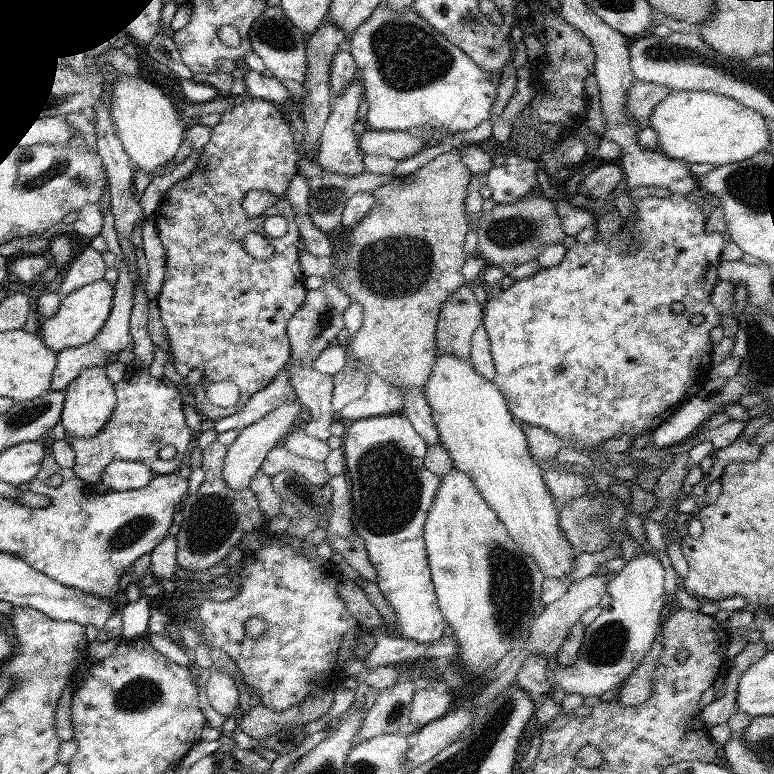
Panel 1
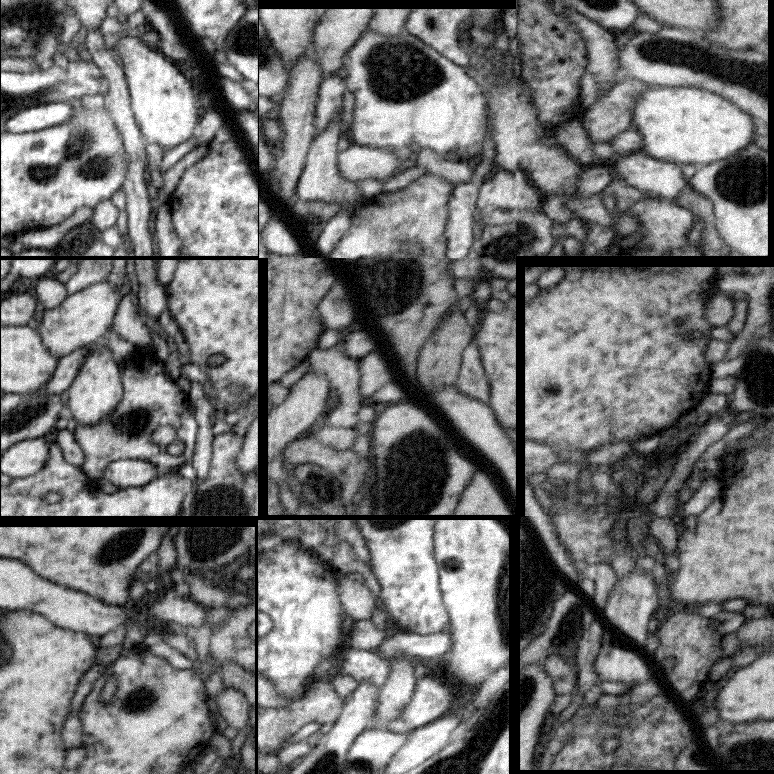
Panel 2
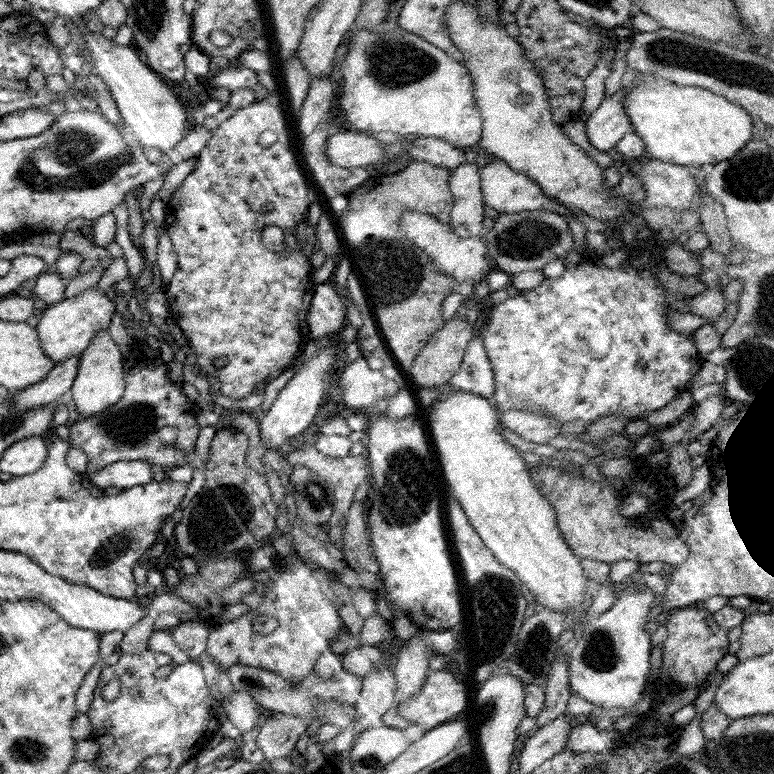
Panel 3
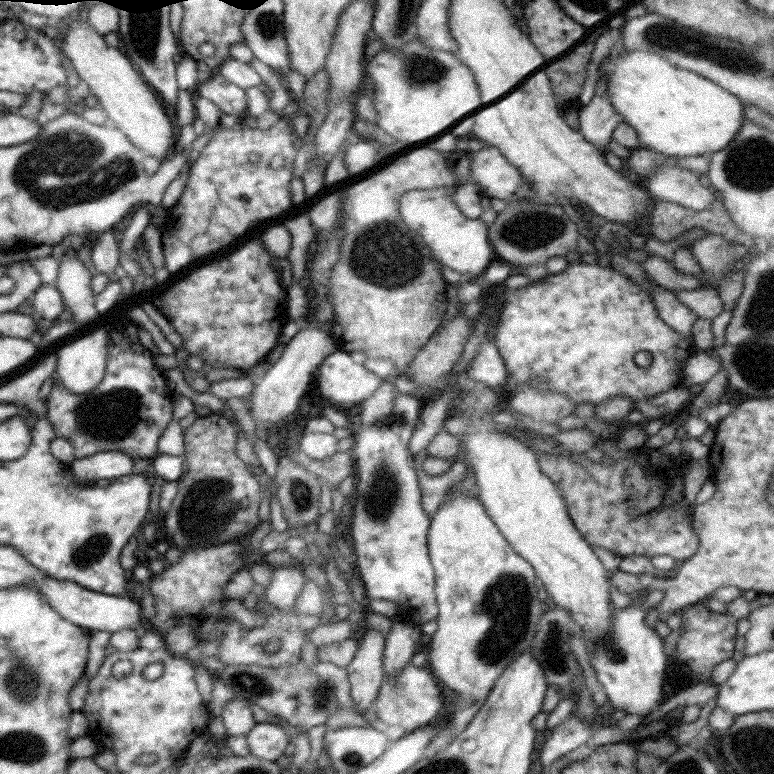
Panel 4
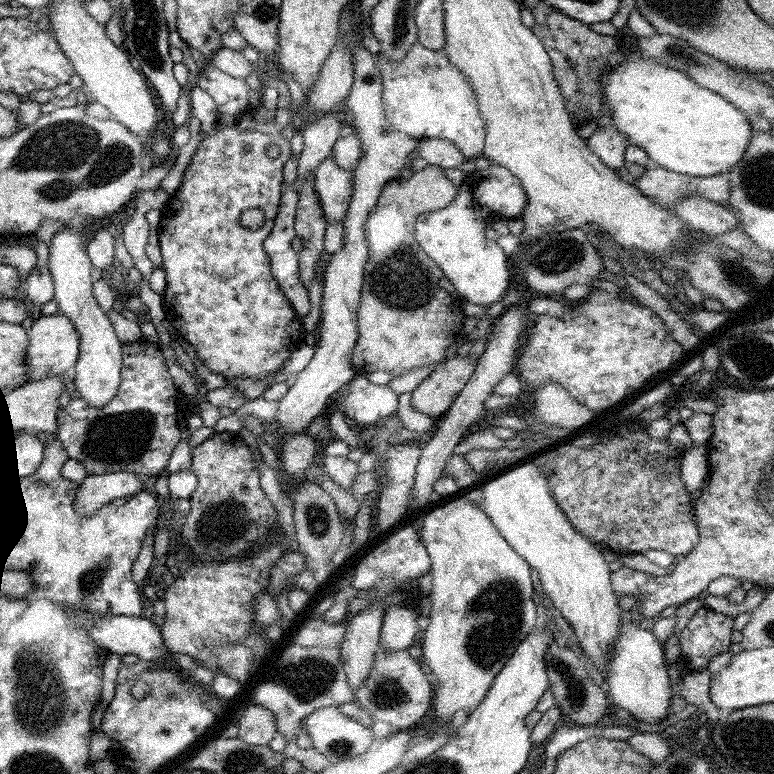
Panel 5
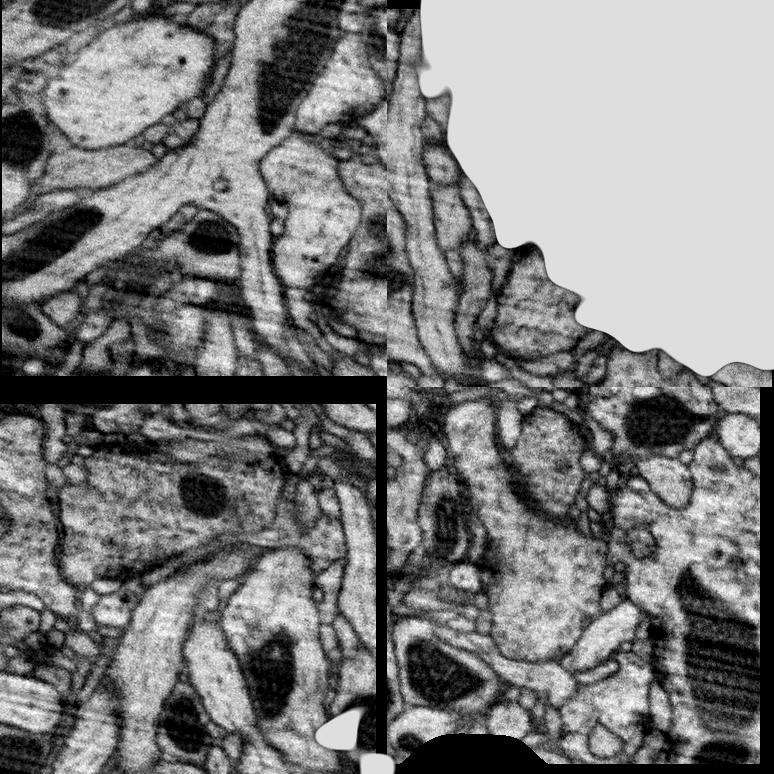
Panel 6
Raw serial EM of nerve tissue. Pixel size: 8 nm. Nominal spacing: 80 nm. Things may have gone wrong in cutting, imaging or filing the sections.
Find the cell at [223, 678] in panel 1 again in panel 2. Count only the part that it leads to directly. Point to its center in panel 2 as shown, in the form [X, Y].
[233, 708]

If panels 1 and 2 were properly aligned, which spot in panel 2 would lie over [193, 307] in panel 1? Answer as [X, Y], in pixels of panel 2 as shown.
[206, 299]

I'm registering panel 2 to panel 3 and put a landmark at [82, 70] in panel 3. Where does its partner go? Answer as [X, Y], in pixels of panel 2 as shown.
[94, 55]

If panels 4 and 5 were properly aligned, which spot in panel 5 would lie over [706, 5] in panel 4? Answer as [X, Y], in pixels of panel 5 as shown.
[720, 26]

